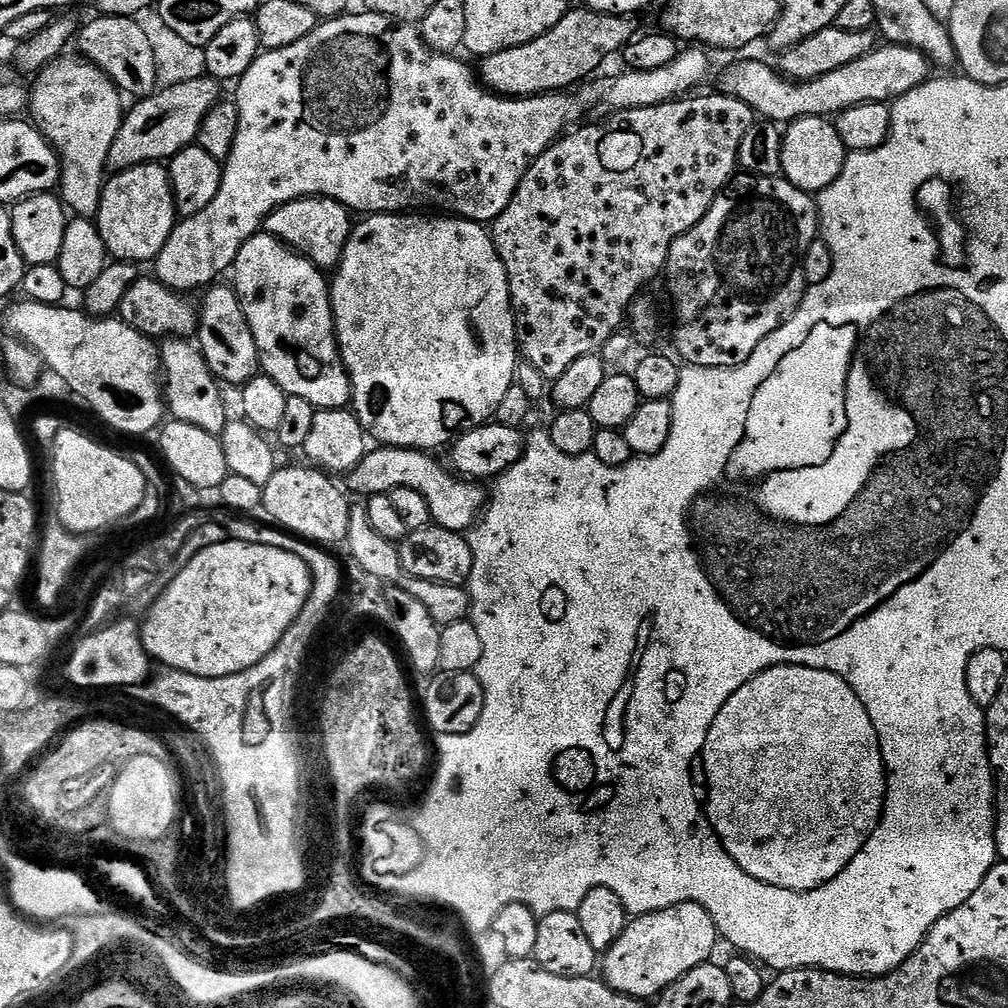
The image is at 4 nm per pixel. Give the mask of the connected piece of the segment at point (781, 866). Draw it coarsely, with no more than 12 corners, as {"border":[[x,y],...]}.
{"border":[[774,666],[706,734],[706,815],[758,882],[842,874],[888,774],[838,674]]}

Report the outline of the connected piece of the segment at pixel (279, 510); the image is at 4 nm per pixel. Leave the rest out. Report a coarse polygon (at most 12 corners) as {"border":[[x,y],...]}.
{"border":[[277,467],[263,511],[320,546],[343,545],[349,497],[315,467]]}

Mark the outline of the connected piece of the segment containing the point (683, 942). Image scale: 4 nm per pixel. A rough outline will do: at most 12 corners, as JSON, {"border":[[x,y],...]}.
{"border":[[697,904],[629,919],[602,978],[655,998],[709,963],[718,933]]}

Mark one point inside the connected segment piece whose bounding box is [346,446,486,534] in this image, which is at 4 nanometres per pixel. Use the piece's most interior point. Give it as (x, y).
(455, 503)

